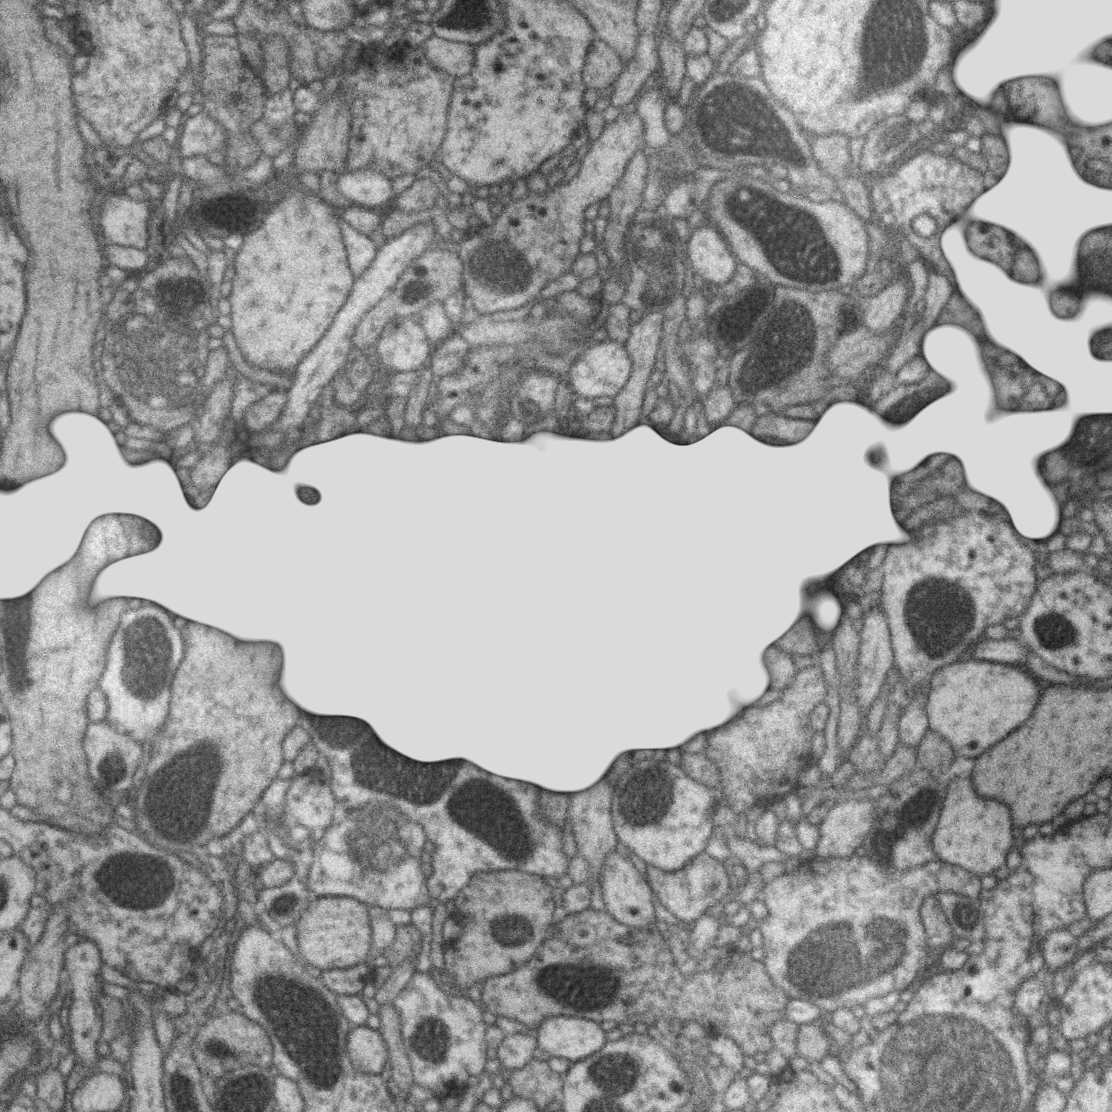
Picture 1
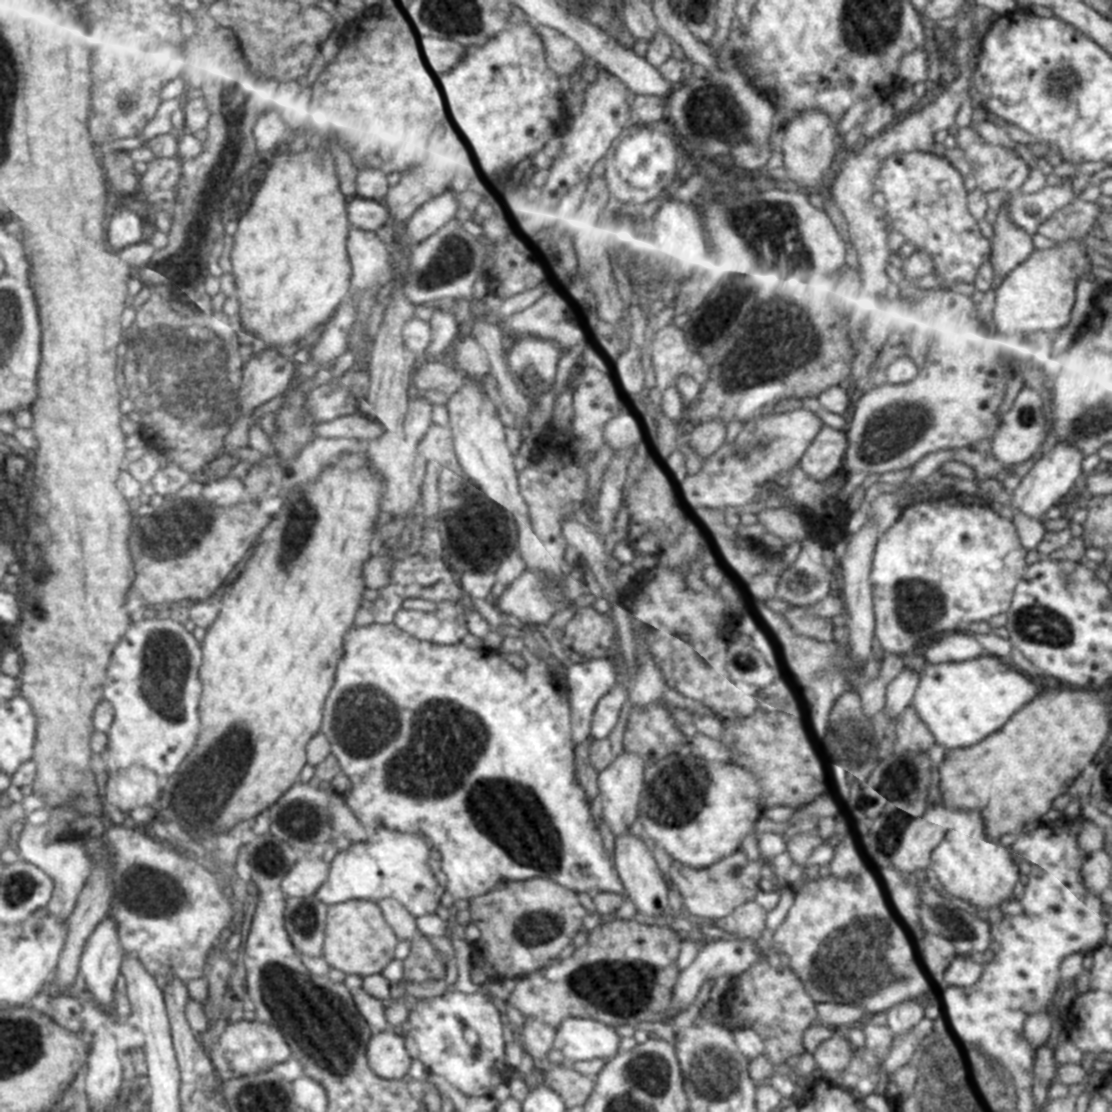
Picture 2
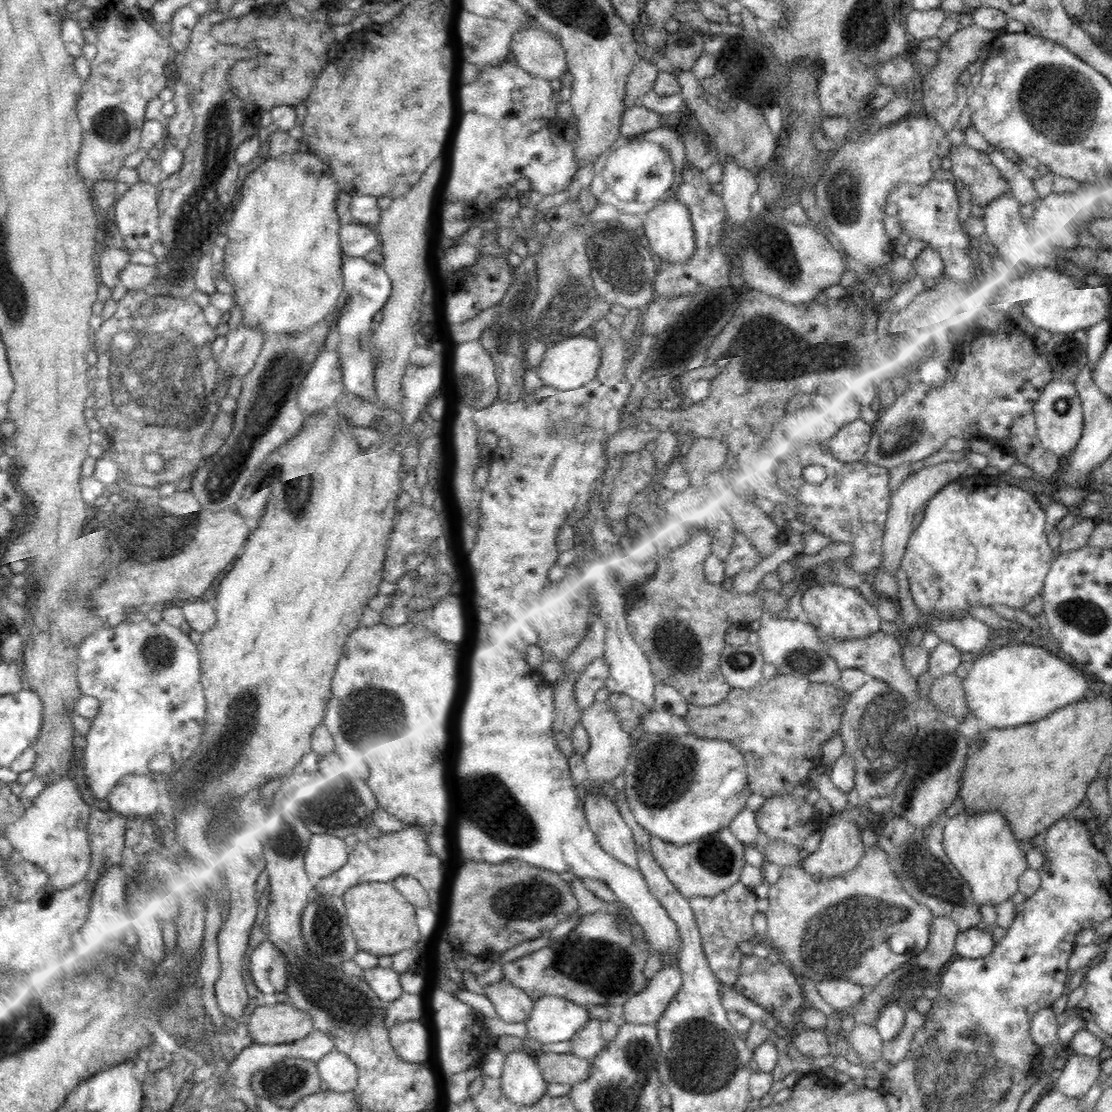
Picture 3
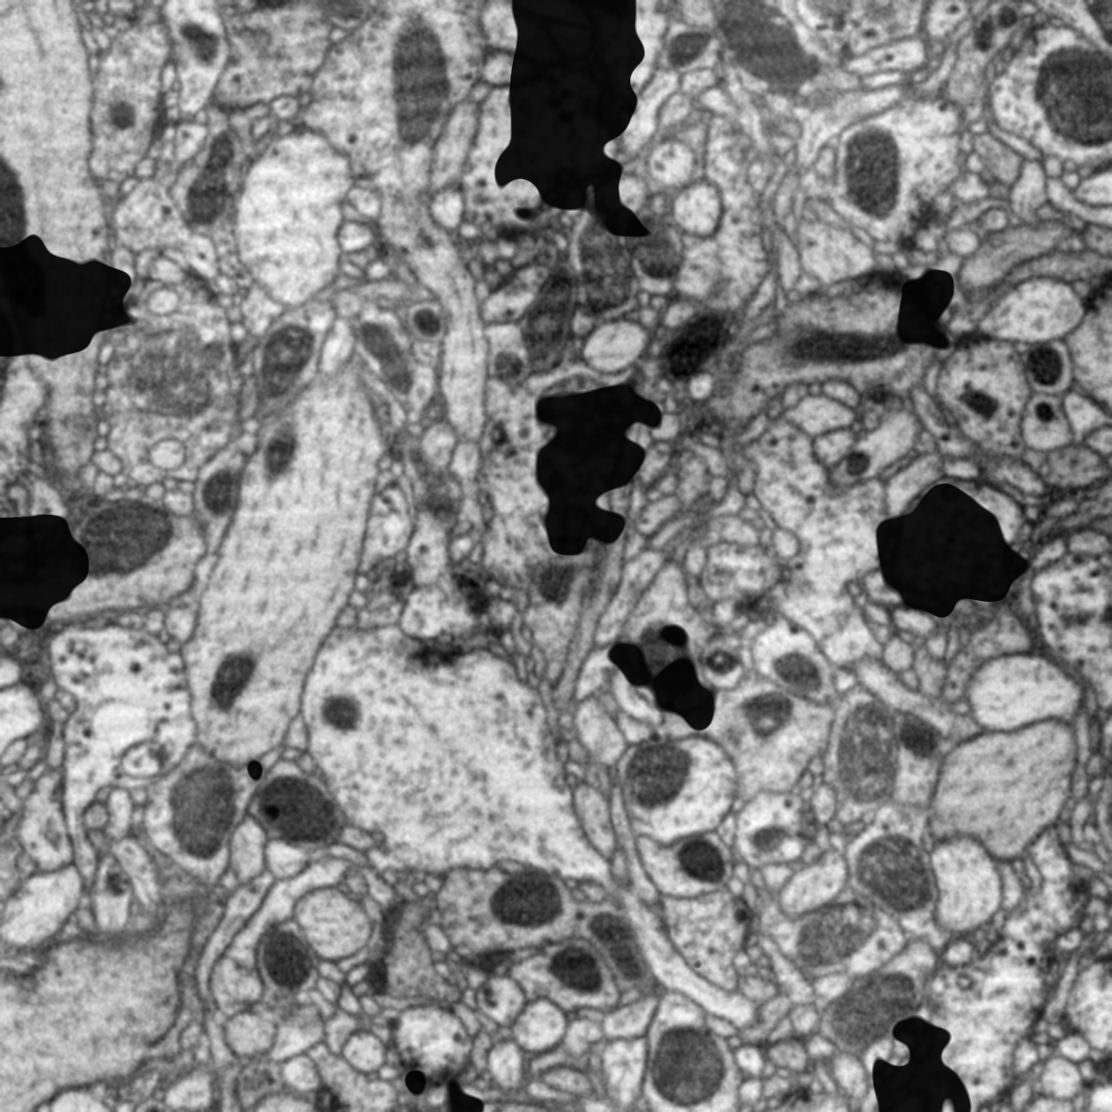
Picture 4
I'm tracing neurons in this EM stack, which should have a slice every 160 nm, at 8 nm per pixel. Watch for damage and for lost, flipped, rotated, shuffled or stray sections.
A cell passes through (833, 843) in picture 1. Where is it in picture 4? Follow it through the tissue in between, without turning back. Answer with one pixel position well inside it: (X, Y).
(815, 885)

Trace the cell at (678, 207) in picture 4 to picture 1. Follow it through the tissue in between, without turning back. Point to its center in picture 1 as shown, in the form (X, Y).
(711, 259)

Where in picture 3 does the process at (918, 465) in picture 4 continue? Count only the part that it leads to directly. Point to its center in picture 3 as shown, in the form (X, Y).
(923, 485)

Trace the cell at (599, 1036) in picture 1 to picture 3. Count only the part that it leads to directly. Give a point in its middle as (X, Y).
(553, 1020)

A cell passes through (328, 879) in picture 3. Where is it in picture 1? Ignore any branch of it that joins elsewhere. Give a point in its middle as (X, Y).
(373, 856)

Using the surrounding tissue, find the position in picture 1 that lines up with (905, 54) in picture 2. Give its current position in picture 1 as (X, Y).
(927, 61)

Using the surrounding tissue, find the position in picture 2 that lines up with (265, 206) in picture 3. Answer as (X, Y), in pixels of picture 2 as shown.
(274, 187)

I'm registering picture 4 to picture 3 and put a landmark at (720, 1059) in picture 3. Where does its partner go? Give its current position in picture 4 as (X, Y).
(706, 1068)

